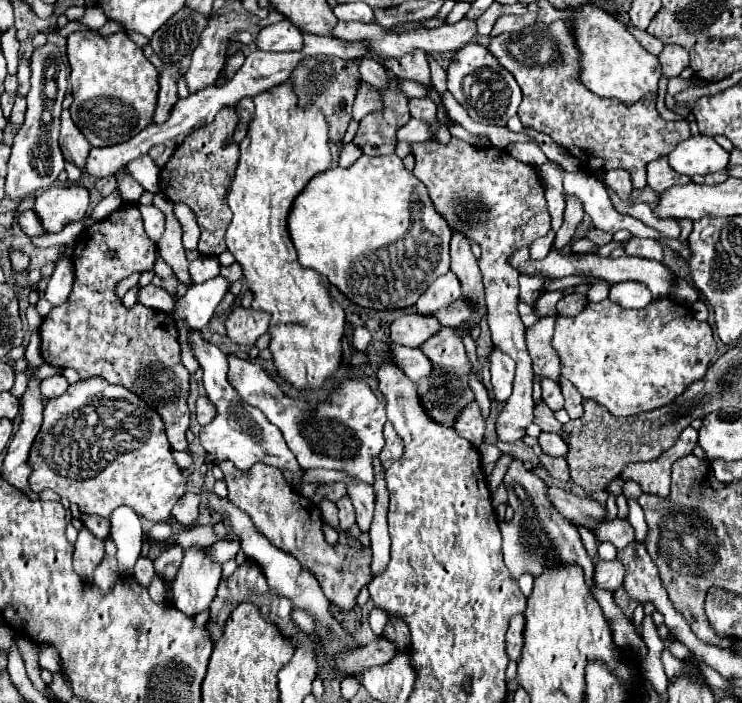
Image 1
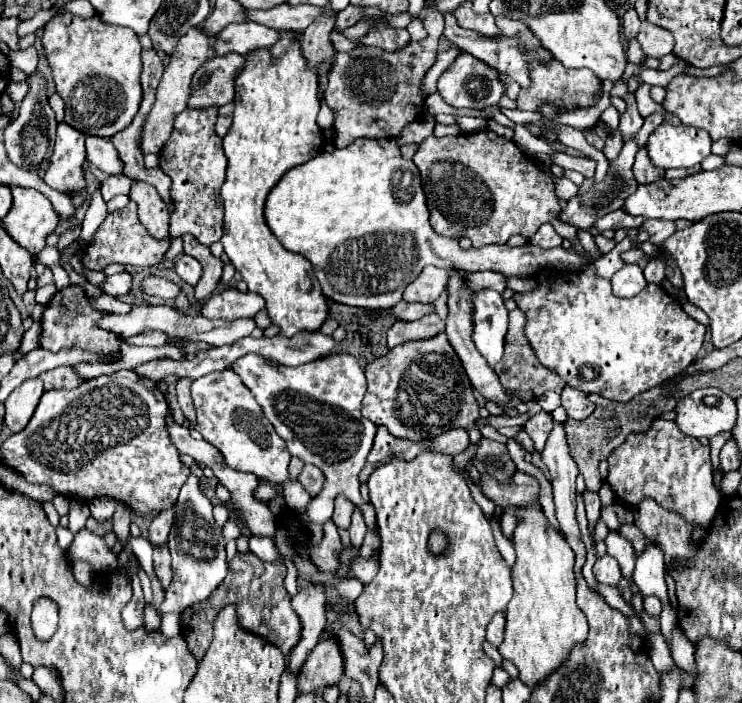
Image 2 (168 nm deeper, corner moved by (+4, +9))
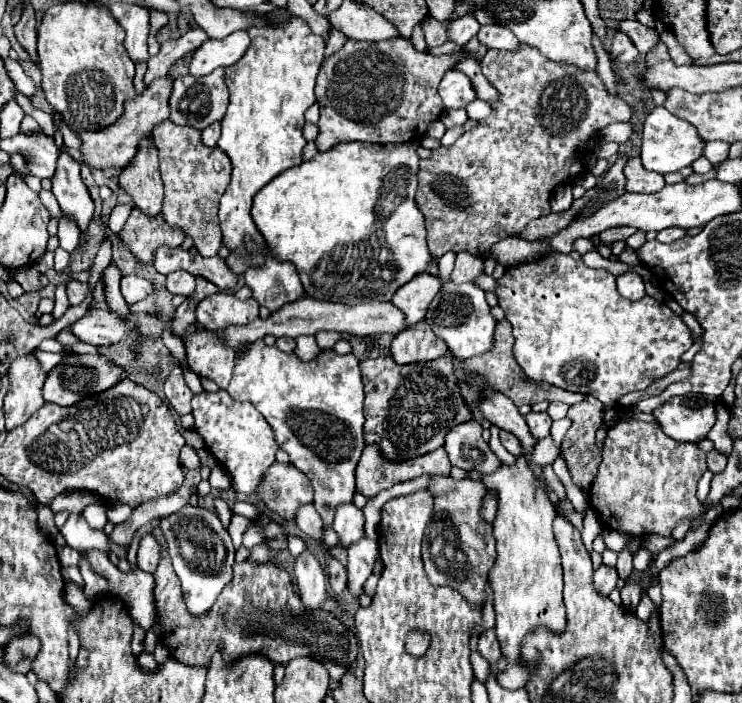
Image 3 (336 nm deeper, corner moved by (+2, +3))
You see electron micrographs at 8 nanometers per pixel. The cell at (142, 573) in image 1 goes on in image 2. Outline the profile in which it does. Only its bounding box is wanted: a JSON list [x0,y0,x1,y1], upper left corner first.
[122,574,144,630]

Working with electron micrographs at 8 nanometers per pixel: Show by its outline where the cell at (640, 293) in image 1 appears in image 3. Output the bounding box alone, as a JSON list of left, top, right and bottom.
[616,272,644,300]

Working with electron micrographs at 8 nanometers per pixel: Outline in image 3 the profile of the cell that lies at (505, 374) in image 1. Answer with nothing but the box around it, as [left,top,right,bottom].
[426,284,496,360]

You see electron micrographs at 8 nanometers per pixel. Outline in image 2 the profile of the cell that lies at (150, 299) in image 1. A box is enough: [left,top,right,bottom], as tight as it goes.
[100,272,132,296]

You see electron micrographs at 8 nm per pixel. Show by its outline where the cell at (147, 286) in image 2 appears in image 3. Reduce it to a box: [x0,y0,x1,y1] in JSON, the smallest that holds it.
[120,276,156,304]

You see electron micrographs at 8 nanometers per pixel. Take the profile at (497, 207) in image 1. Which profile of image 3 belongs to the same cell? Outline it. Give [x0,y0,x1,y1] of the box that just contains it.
[416,42,632,259]

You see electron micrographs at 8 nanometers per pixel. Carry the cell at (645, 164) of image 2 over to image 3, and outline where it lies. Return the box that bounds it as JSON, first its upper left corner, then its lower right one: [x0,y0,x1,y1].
[624,158,664,194]

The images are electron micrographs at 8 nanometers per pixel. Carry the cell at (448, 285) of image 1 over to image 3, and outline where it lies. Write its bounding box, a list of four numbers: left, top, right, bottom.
[392,274,440,326]

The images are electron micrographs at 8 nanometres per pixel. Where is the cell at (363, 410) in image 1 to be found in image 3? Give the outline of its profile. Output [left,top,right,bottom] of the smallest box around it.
[226,340,366,526]

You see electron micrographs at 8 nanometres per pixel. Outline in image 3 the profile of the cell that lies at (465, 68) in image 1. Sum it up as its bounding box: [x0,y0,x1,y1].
[438,70,476,110]

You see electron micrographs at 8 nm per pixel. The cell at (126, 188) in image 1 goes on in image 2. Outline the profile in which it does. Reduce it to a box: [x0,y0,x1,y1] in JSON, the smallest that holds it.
[86,136,122,174]

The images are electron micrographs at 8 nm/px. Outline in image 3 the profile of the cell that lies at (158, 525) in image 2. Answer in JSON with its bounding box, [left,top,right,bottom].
[138,532,162,574]

